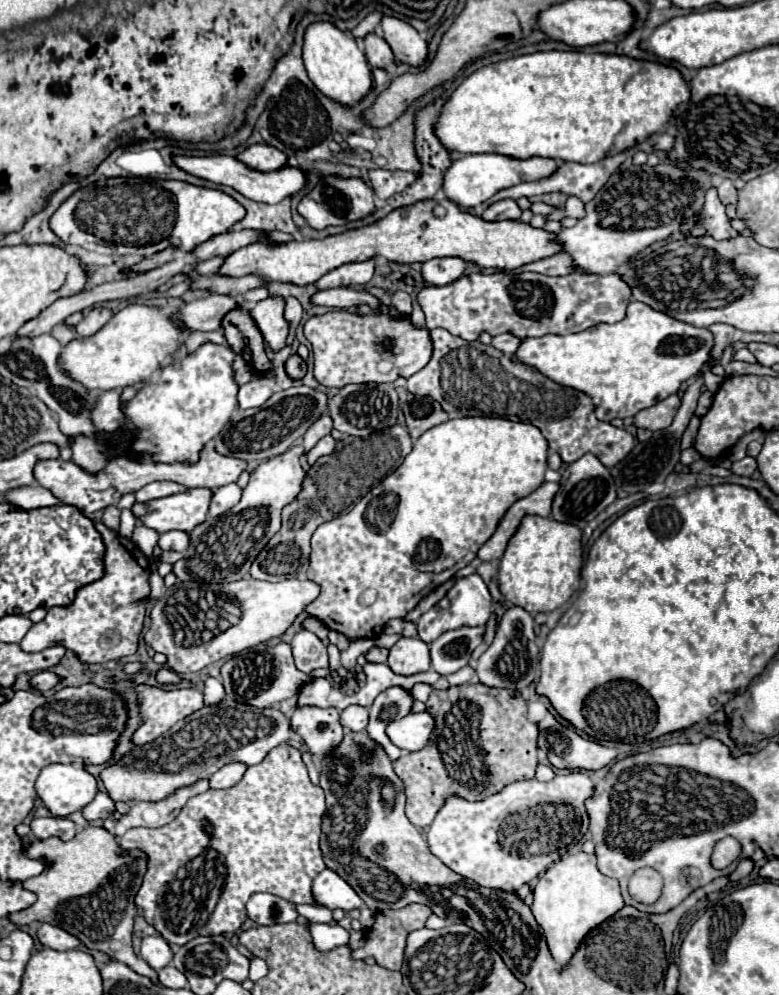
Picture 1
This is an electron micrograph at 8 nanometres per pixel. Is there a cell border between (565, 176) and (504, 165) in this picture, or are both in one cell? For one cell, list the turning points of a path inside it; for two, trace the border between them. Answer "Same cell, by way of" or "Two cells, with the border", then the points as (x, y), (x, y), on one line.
Two cells, with the border (481, 205), (505, 188), (511, 188), (511, 186), (525, 182), (538, 182), (539, 180), (550, 178), (559, 169), (559, 162)

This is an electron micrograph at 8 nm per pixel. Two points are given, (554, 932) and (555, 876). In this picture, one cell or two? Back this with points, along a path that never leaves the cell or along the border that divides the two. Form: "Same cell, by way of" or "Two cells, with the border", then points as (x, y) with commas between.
Same cell, by way of (556, 905)

